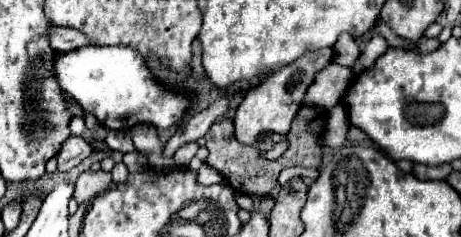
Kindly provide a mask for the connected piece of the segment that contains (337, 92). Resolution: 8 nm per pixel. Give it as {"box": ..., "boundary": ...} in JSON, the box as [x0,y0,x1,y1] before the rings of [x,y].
{"box":[304,61,354,111],"boundary":[[[332,61],[330,65],[324,67],[324,71],[316,75],[316,81],[312,81],[312,85],[308,87],[308,93],[304,95],[304,105],[328,111],[330,107],[340,103],[352,77],[354,73],[350,71],[350,67]]]}

